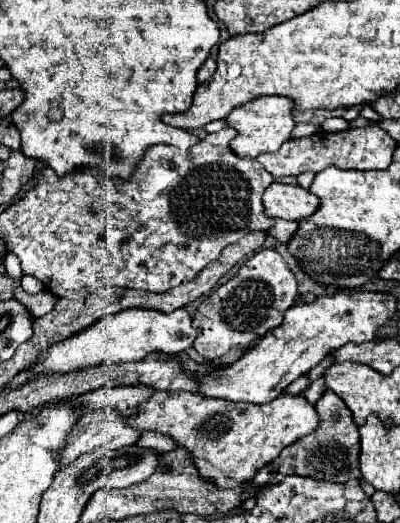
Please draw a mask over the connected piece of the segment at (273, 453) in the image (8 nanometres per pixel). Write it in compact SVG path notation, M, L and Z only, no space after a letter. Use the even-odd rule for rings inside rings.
M164 390L164 392L154 392L152 398L138 404L136 414L128 418L128 424L132 428L138 428L140 432L152 430L152 432L170 436L176 442L176 446L188 450L188 454L192 456L192 464L198 468L198 474L204 482L210 482L212 486L226 490L226 488L236 488L242 482L254 480L254 476L260 468L270 464L282 452L282 448L286 448L294 440L314 432L318 428L320 420L318 420L316 408L312 404L308 404L302 396L282 394L276 400L258 406L258 404L244 404L244 402L228 402L228 400L220 400L220 398L204 398L194 392Z

